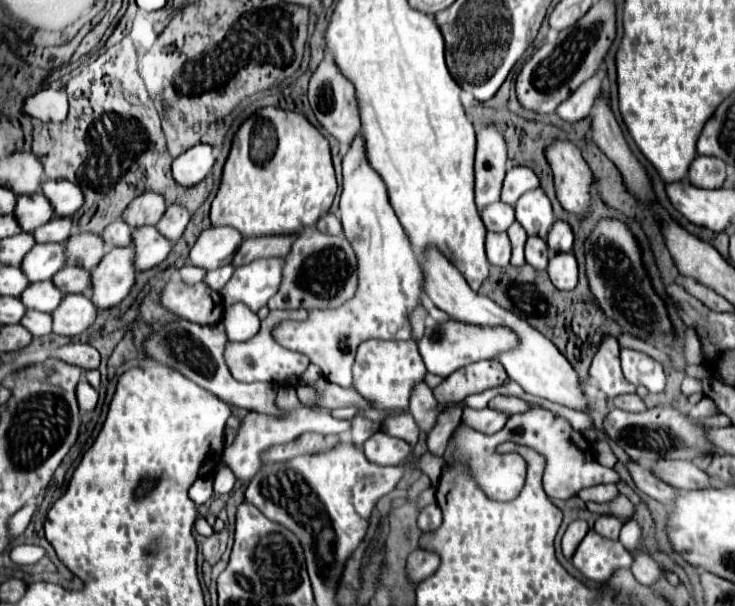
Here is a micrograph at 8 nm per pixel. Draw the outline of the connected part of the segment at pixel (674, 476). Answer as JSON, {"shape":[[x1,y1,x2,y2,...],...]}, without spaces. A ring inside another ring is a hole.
{"shape":[[661,460,653,466,653,474,679,490,711,488,709,476,687,460]]}

